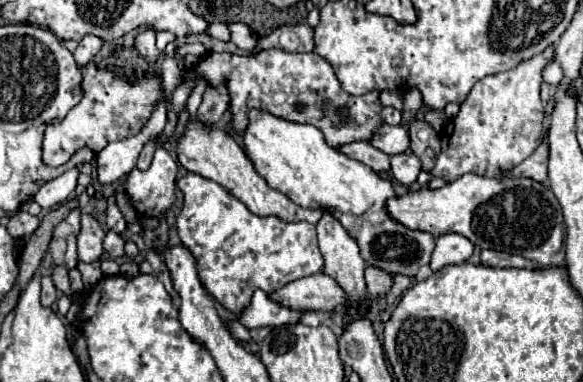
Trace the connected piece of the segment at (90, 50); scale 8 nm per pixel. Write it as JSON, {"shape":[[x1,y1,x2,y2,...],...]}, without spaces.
{"shape":[[85,36,85,38,79,42,77,50,73,52,73,56,75,56,77,64,79,64,79,66,83,66,83,64,91,62,91,60,93,60,93,56,101,50,101,46,103,46,103,40,101,40,99,36]]}

